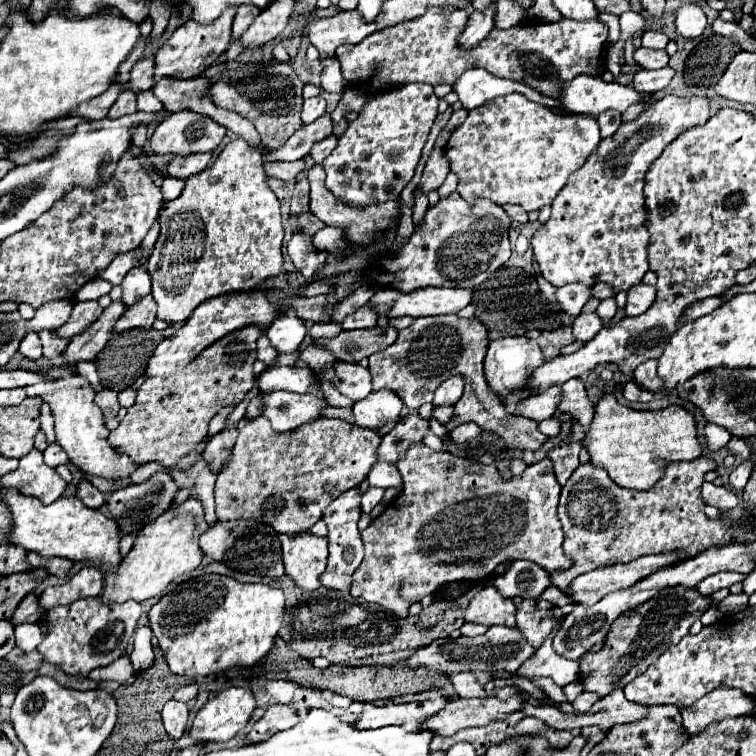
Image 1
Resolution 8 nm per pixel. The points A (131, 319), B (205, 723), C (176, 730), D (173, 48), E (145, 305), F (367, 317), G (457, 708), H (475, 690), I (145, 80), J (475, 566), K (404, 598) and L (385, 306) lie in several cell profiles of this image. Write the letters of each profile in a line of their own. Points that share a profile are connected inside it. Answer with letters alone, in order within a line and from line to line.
A E
B
C
D
F
G
H
I
J K
L

